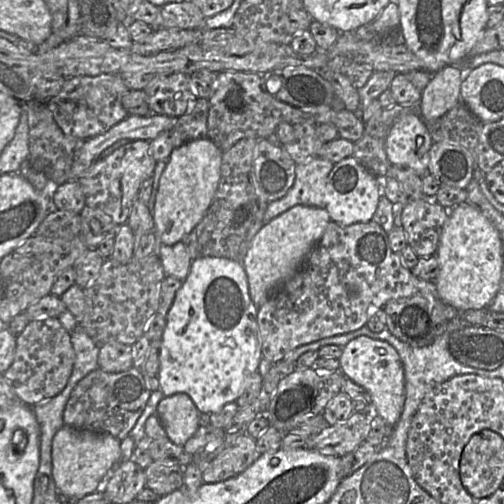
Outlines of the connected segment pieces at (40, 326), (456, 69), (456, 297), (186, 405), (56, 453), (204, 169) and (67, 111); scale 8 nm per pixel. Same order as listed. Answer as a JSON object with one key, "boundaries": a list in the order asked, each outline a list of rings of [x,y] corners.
{"boundaries":[[[[58,318],[30,321],[16,337],[14,359],[3,374],[19,401],[34,406],[60,393],[66,386],[74,363],[74,350],[69,333]]],[[[448,65],[433,74],[418,103],[418,115],[424,122],[440,118],[461,101],[460,87],[464,78],[460,65]]],[[[463,202],[448,209],[436,257],[439,273],[433,281],[440,299],[458,311],[488,307],[495,298],[503,271],[503,247],[499,231],[476,207]]],[[[185,393],[164,396],[157,405],[156,415],[167,437],[178,446],[183,446],[200,426],[201,413]]],[[[67,425],[61,427],[52,441],[52,473],[59,494],[70,499],[80,499],[99,490],[109,473],[121,461],[120,442],[111,434],[79,430]]],[[[209,138],[194,140],[173,149],[160,177],[152,212],[159,243],[171,246],[183,241],[203,219],[218,189],[222,153]]],[[[102,73],[99,75],[81,75],[68,78],[61,91],[47,102],[56,124],[67,135],[82,140],[102,135],[129,115],[122,105],[122,98],[129,90],[119,74]]]]}

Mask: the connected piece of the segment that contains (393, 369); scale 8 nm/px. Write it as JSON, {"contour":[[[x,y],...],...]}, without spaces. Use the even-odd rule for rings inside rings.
{"contour":[[[361,335],[343,347],[339,361],[341,373],[370,393],[373,412],[390,426],[395,426],[405,404],[404,369],[396,349],[386,341]]]}

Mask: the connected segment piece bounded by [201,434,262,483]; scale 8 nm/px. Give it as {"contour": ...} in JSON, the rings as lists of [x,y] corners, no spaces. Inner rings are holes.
{"contour":[[[248,434],[238,436],[232,444],[202,468],[204,483],[217,483],[232,478],[249,468],[262,455],[256,439]]]}

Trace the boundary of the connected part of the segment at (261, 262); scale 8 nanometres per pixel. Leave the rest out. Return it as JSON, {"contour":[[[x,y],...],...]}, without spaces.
{"contour":[[[296,205],[266,223],[254,236],[243,259],[243,267],[247,274],[251,299],[257,307],[297,274],[330,221],[325,208]]]}

